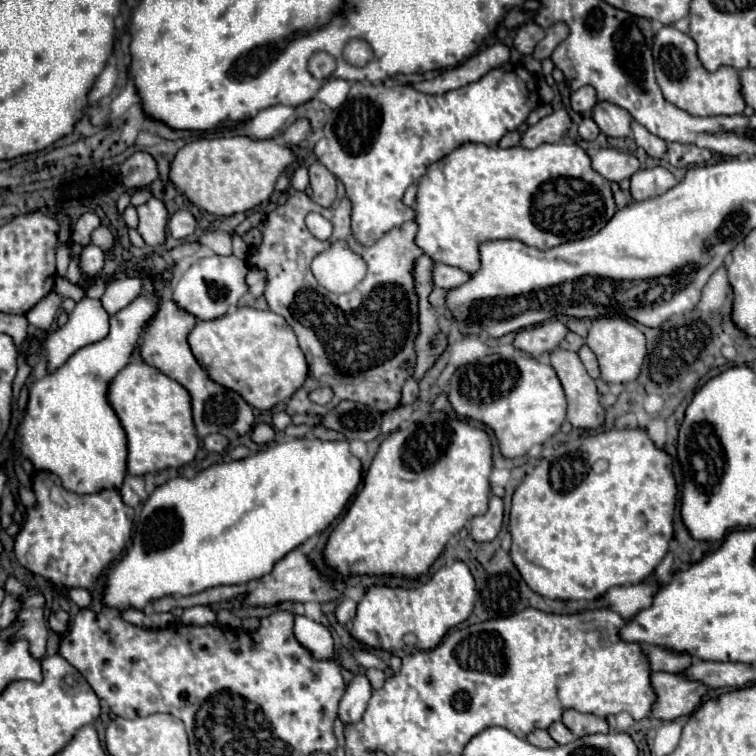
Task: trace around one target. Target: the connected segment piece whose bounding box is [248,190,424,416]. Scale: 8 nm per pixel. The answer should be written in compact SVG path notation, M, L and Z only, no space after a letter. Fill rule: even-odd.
M298 190L290 196L290 200L284 206L278 206L276 210L272 210L266 216L260 244L248 252L248 262L256 264L258 270L266 272L264 298L268 302L268 308L272 312L284 316L286 322L294 328L294 332L298 336L298 344L308 360L308 382L304 384L304 388L298 388L290 396L290 400L286 402L286 412L290 416L304 414L304 412L322 414L322 416L328 414L332 410L332 408L328 408L328 404L316 406L314 402L308 400L308 392L314 386L324 386L324 384L342 386L342 392L336 394L334 404L338 404L340 400L346 400L346 396L348 396L348 400L368 404L370 408L376 408L378 412L394 410L400 402L400 390L402 390L404 382L408 380L408 376L412 376L412 370L414 370L414 362L416 362L414 340L416 340L420 328L418 328L418 296L414 290L412 264L416 264L416 256L424 254L424 252L420 252L420 248L414 242L416 232L418 232L418 224L416 224L416 220L404 222L402 226L388 230L376 244L364 246L356 240L356 236L352 236L350 218L352 218L352 202L348 198L342 198L334 208L326 210L326 208L318 208L318 204L306 192ZM308 212L318 212L326 220L332 222L334 232L328 238L330 242L318 240L310 234L310 230L306 228L306 222L304 222ZM340 238L346 240L350 244L350 248L366 260L368 274L352 294L342 294L342 296L336 296L336 300L330 300L330 292L324 290L322 286L318 286L316 278L312 276L310 262L318 252L326 250L332 242L336 242ZM350 386L362 386L362 392L352 392Z

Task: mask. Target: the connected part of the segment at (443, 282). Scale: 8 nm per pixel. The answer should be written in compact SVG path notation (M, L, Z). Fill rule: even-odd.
M436 264L434 268L434 284L438 286L433 292L447 292L452 288L458 288L460 284L464 284L464 280L468 280L468 272L454 268L454 266L446 266L446 264ZM440 288L446 288L440 289Z

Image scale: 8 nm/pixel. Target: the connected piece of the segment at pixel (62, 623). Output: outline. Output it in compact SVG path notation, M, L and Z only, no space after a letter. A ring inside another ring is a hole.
M58 610L56 614L52 614L50 616L50 630L52 632L56 632L58 636L62 636L66 630L68 630L68 622L70 622L70 616L68 616L68 612L64 612L64 610Z

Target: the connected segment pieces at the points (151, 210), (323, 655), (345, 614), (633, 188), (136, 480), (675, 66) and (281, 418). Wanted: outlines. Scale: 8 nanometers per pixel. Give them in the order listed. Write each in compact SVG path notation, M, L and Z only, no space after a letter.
M150 198L146 204L138 206L138 232L148 246L162 246L166 242L168 210L158 198Z
M295 616L294 635L299 643L312 652L316 660L334 660L334 640L330 632L306 616Z
M344 598L336 608L336 620L338 624L348 624L356 614L356 602L350 598Z
M662 166L656 168L648 168L648 170L638 170L632 178L630 178L630 194L636 202L640 200L650 200L652 196L660 196L664 194L668 188L676 186L676 178L672 176L672 172L668 172Z
M128 476L120 488L120 496L124 504L138 508L148 498L148 492L144 490L144 480L140 476Z
M670 26L658 30L654 36L654 64L656 64L656 78L664 98L676 104L678 108L696 116L744 112L746 104L740 92L740 72L728 66L722 66L714 74L706 72L696 58L696 44L688 34Z
M285 411L277 412L272 416L271 425L277 431L283 431L291 423L292 418Z

